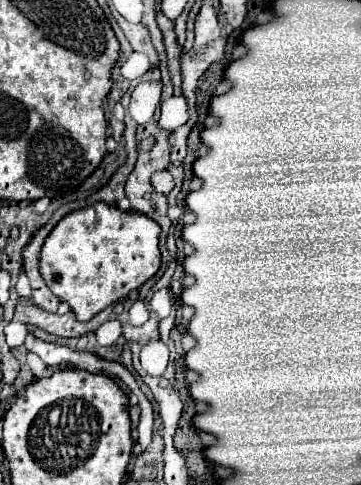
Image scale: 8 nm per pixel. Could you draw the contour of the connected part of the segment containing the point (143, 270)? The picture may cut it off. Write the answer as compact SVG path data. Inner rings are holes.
M95 202L63 216L45 238L39 270L53 294L67 302L77 320L89 320L109 304L125 298L161 266L159 224L139 212L123 212L113 204Z

